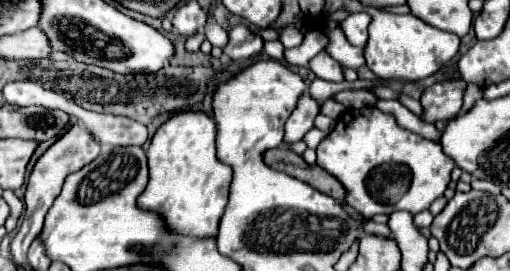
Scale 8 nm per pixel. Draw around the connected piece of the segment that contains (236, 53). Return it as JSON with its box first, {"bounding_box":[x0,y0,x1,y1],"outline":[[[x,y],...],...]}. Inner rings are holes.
{"bounding_box":[223,25,261,61],"outline":[[[235,25],[229,31],[229,43],[223,47],[223,53],[231,59],[231,61],[247,61],[253,55],[261,53],[261,37],[253,35],[249,29],[245,29],[243,25]]]}

